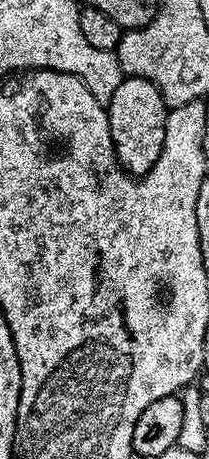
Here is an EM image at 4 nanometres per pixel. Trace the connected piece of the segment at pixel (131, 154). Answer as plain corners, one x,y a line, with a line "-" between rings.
126,76
120,82
120,86
116,86
116,94
112,94
106,108
106,117
110,123
114,155
131,176
135,178
145,176
160,158
160,150
164,146
166,133
167,111
160,90
156,90
156,86
152,86
152,82
144,78

